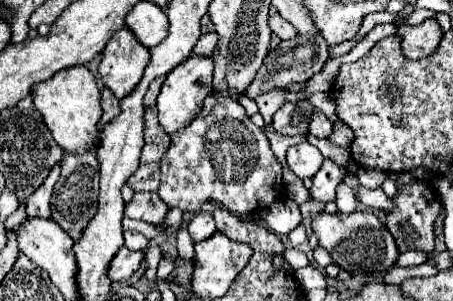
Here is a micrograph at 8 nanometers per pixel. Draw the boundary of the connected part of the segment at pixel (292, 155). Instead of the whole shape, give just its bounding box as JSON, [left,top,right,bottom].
[286,142,324,178]

